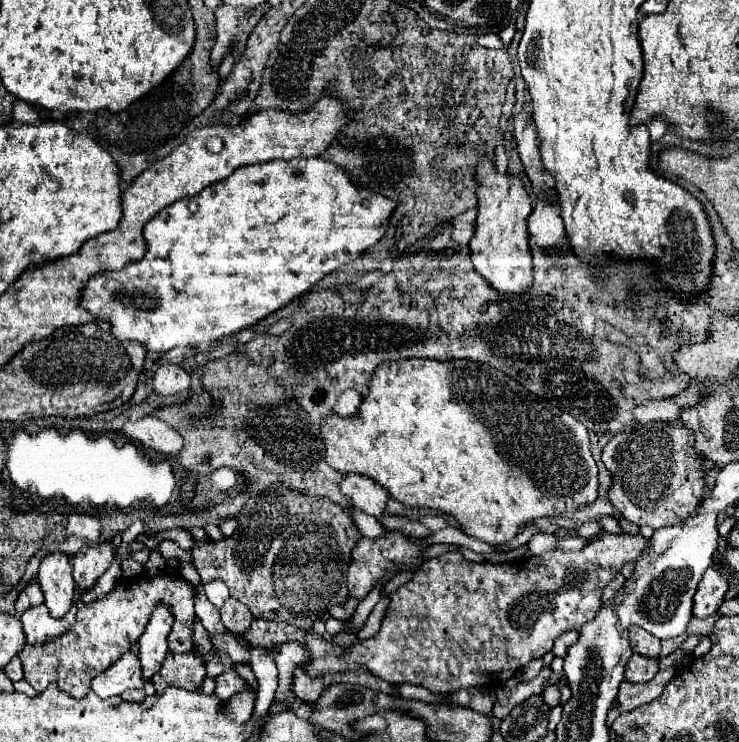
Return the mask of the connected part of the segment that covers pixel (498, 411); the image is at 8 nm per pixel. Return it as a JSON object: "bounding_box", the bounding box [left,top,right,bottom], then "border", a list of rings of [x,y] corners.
{"bounding_box":[322,358,598,544],"border":[[[408,358],[408,360],[398,360],[398,362],[384,362],[376,368],[372,380],[370,380],[370,392],[360,404],[360,414],[352,418],[342,418],[338,414],[330,416],[324,420],[322,426],[322,436],[326,444],[326,462],[336,468],[340,474],[360,474],[366,478],[372,478],[374,482],[382,484],[390,496],[406,506],[416,506],[416,508],[432,508],[438,512],[446,512],[454,516],[460,524],[460,530],[468,536],[480,538],[486,544],[502,544],[510,538],[514,538],[522,526],[534,522],[536,518],[542,516],[556,516],[564,512],[576,512],[582,510],[584,506],[592,504],[598,496],[598,466],[592,458],[590,450],[590,440],[586,428],[572,418],[568,412],[560,412],[548,404],[546,412],[546,402],[538,398],[536,394],[528,392],[522,384],[516,380],[508,378],[504,372],[490,368],[488,364],[472,362],[472,360],[448,360],[448,362],[438,362],[438,360],[420,360],[420,358]]]}

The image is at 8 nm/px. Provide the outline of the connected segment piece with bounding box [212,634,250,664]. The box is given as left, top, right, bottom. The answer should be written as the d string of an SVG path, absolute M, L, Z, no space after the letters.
M230 634L230 636L228 636L228 642L224 642L224 640L220 640L218 636L214 636L214 638L212 638L212 644L214 644L216 650L224 650L224 652L228 652L228 656L232 658L234 664L250 664L248 648L242 646L242 644L236 640L236 636Z

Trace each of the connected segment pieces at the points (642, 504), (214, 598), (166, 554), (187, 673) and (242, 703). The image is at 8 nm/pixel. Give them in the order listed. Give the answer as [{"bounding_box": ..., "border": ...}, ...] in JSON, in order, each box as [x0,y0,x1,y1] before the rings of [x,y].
[{"bounding_box":[602,422,704,530],"border":[[[680,422],[676,426],[664,426],[664,424],[646,424],[646,426],[636,426],[630,432],[622,432],[614,436],[606,448],[602,450],[602,462],[606,468],[612,472],[614,486],[610,488],[608,496],[610,502],[616,506],[616,510],[630,520],[632,524],[646,524],[652,530],[664,528],[664,526],[676,526],[682,520],[690,518],[696,514],[696,508],[702,502],[702,492],[704,492],[704,462],[698,458],[690,444],[690,430]]]},{"bounding_box":[202,580,228,608],"border":[[[222,580],[206,582],[206,584],[202,584],[202,588],[204,588],[204,592],[206,592],[206,598],[208,598],[216,608],[220,608],[220,606],[226,602],[226,598],[228,598],[228,588],[226,588],[226,584],[222,584]]]},{"bounding_box":[158,540,192,562],"border":[[[162,540],[160,546],[158,546],[158,552],[162,554],[164,560],[180,558],[182,562],[192,562],[192,560],[190,560],[190,550],[182,550],[174,540]]]},{"bounding_box":[152,652,206,694],"border":[[[168,652],[160,672],[152,676],[152,684],[156,686],[156,694],[162,694],[164,688],[168,686],[198,690],[204,678],[206,678],[206,664],[194,652],[190,654]]]},{"bounding_box":[224,686,256,722],"border":[[[246,686],[240,694],[236,694],[232,700],[226,702],[226,710],[224,710],[226,716],[230,716],[236,722],[248,720],[254,710],[254,698],[256,698],[256,694],[252,694],[250,688]]]}]

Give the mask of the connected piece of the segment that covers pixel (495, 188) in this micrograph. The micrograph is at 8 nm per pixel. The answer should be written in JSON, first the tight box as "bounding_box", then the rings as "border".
{"bounding_box":[470,160,532,296],"border":[[[488,160],[478,164],[480,188],[478,192],[478,220],[476,232],[470,240],[470,258],[474,270],[500,294],[500,296],[520,296],[532,288],[532,252],[528,246],[528,216],[532,212],[532,202],[524,190],[524,184],[506,174],[500,174],[496,166]]]}

